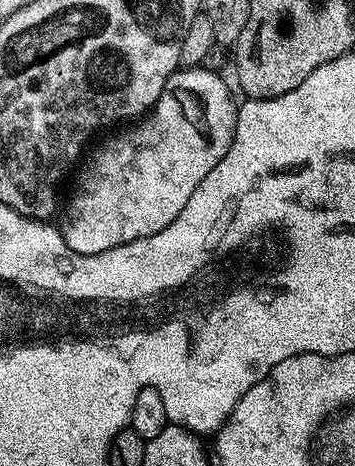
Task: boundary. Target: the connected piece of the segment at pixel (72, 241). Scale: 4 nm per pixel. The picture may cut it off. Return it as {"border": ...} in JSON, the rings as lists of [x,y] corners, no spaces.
{"border":[[[208,68],[176,69],[166,80],[166,84],[162,88],[162,96],[158,96],[156,105],[152,107],[147,117],[124,128],[129,128],[129,130],[122,131],[117,138],[112,138],[109,142],[102,143],[92,155],[90,155],[91,153],[87,155],[87,158],[89,157],[88,163],[84,167],[82,167],[83,165],[79,167],[79,170],[81,170],[80,175],[76,178],[76,187],[73,188],[72,195],[68,198],[68,203],[65,206],[63,203],[62,213],[59,215],[59,218],[61,217],[60,222],[58,221],[59,232],[71,250],[79,254],[97,254],[98,252],[106,252],[110,248],[118,248],[130,240],[138,240],[139,238],[154,236],[158,232],[162,232],[162,228],[169,226],[184,211],[186,204],[194,196],[198,184],[202,184],[202,180],[206,180],[206,175],[212,171],[214,164],[218,164],[218,160],[222,160],[226,156],[234,136],[238,106],[235,101],[232,103],[232,94],[228,91],[227,84],[214,71],[204,69]]]}

